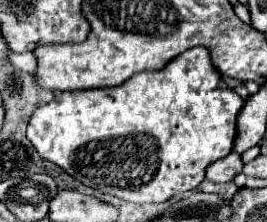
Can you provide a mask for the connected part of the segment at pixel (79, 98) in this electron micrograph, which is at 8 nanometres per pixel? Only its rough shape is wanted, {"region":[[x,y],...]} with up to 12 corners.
{"region":[[207,47],[57,93],[27,131],[137,205],[197,189],[245,101]]}

